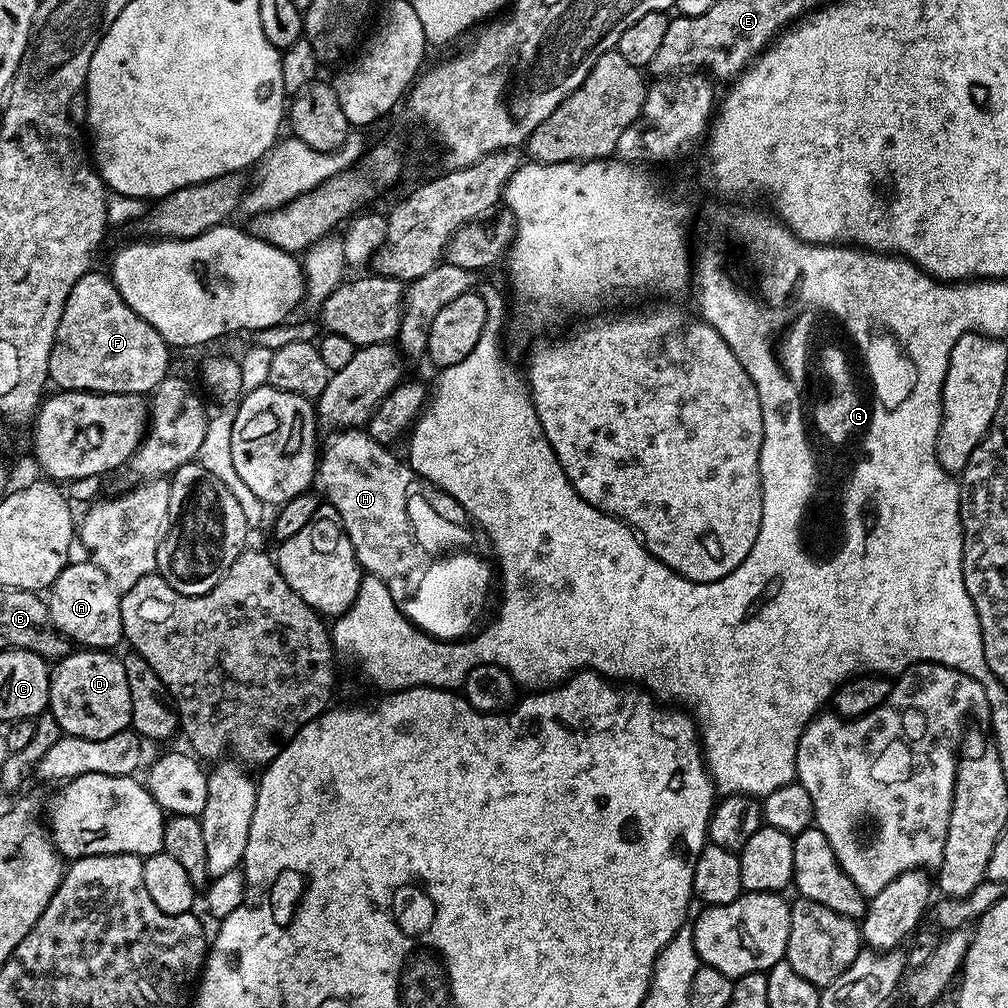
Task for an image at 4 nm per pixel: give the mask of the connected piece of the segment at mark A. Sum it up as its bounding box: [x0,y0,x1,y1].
[46,558,124,650]

